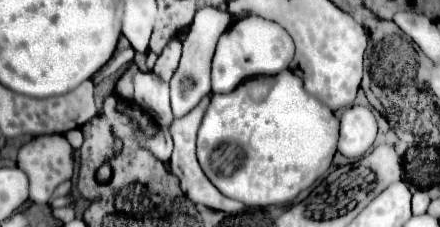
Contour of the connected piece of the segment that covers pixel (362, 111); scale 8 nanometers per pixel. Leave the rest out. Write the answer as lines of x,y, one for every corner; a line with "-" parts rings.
348,107
340,115
338,153
360,159
372,147
376,137
376,119
368,107

